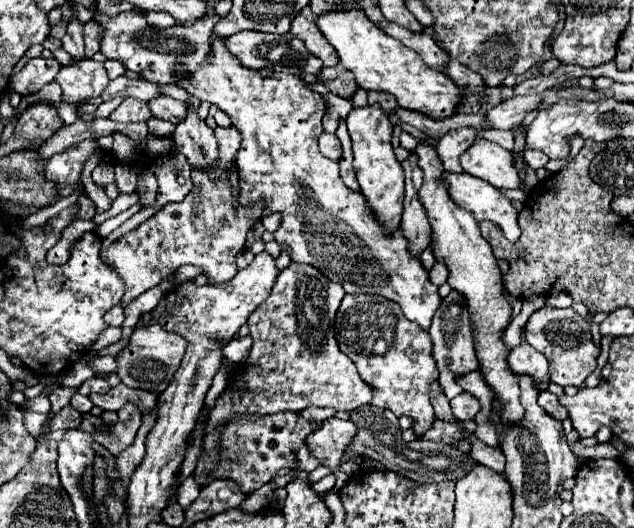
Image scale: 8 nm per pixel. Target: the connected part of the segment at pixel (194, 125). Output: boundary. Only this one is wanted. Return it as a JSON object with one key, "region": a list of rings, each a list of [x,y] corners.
{"region":[[[187,102],[187,116],[173,134],[175,148],[183,152],[193,168],[211,168],[217,160],[217,142],[213,130],[199,118],[195,106]]]}

